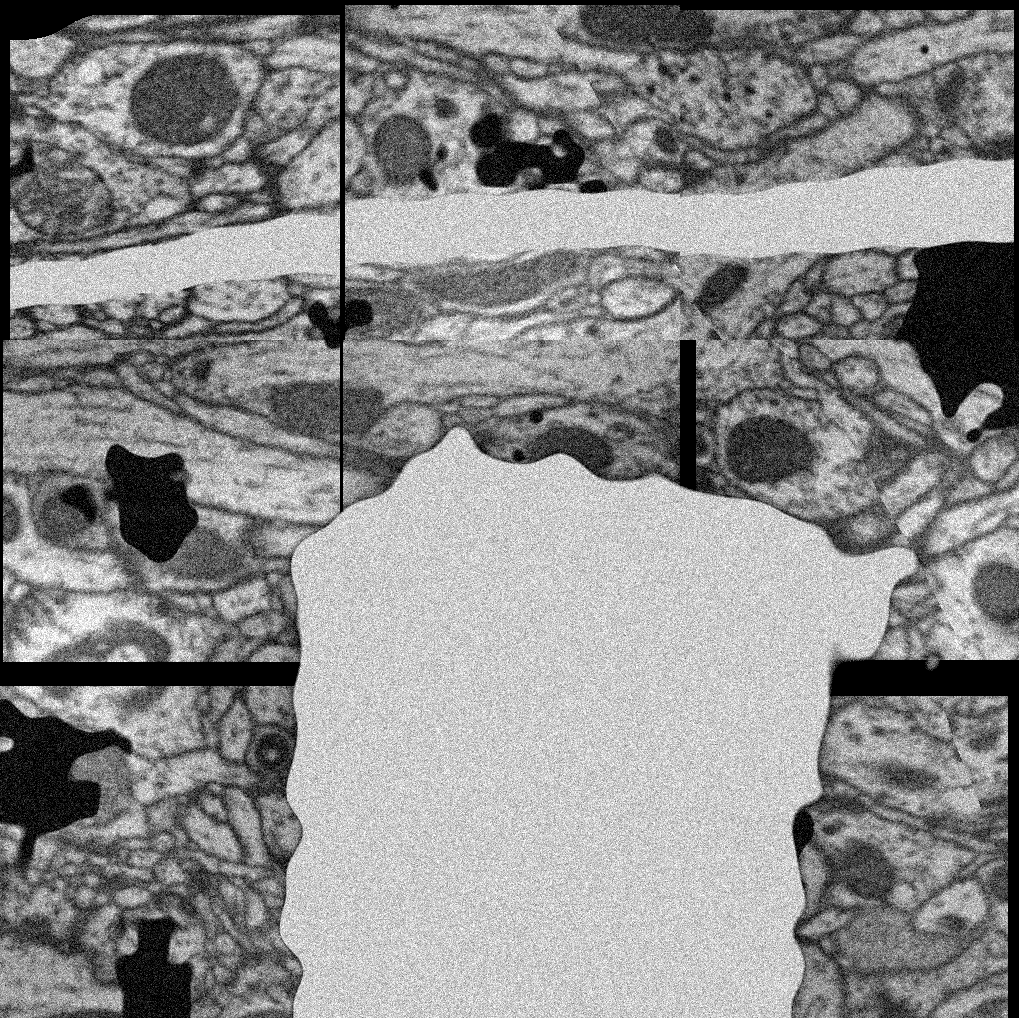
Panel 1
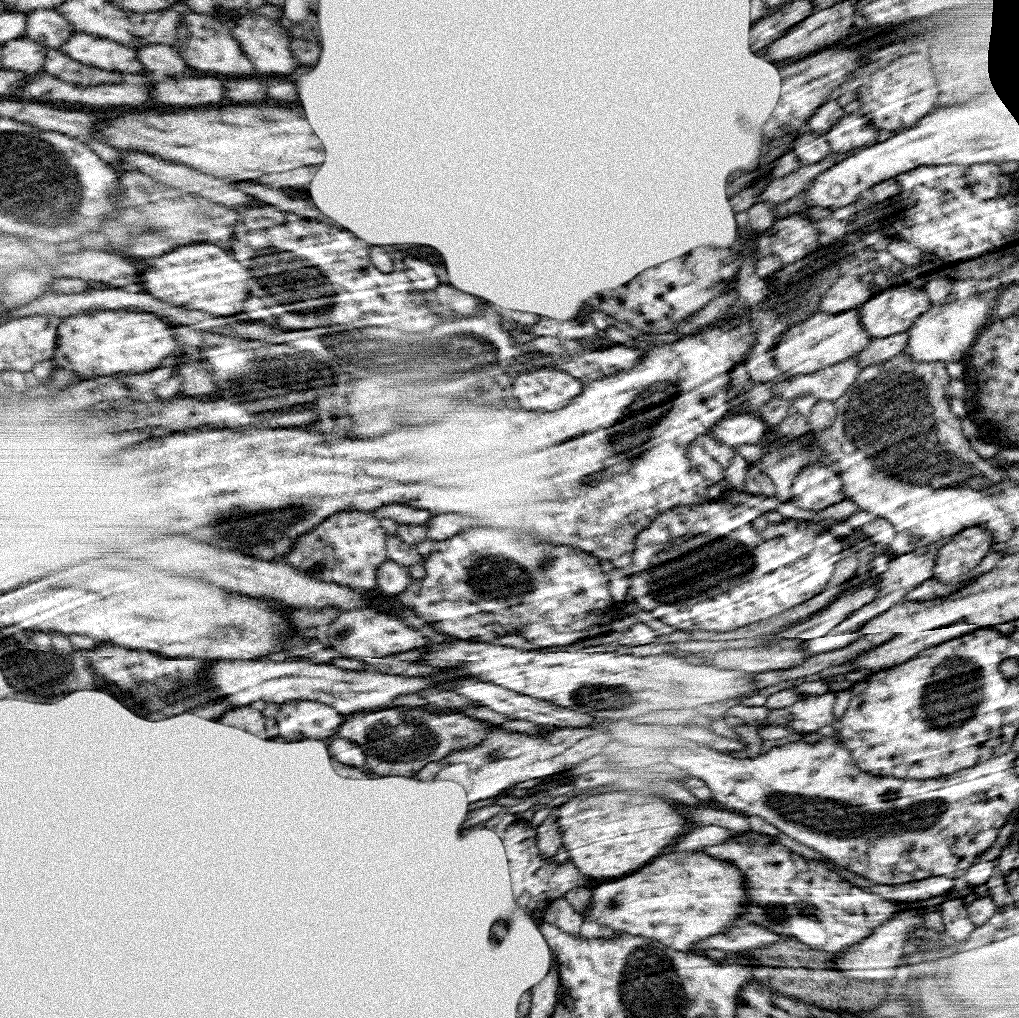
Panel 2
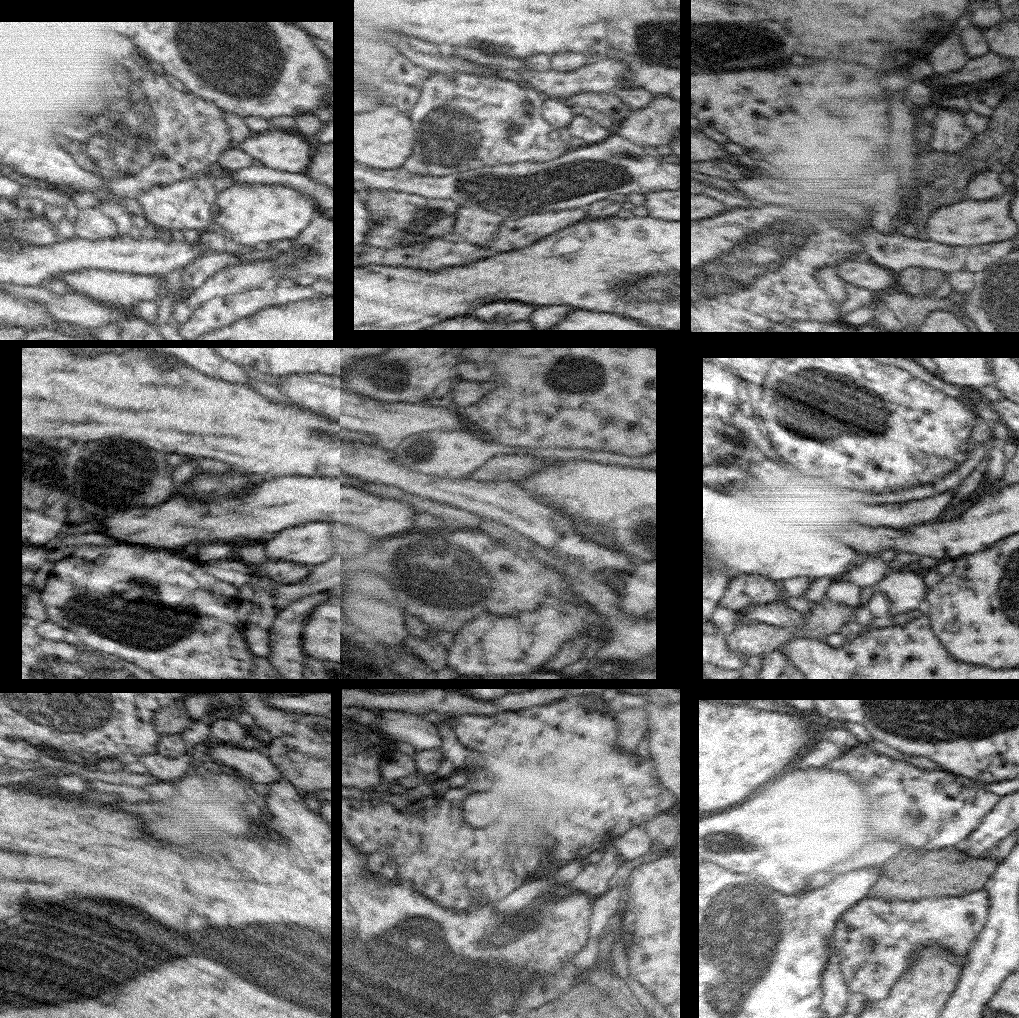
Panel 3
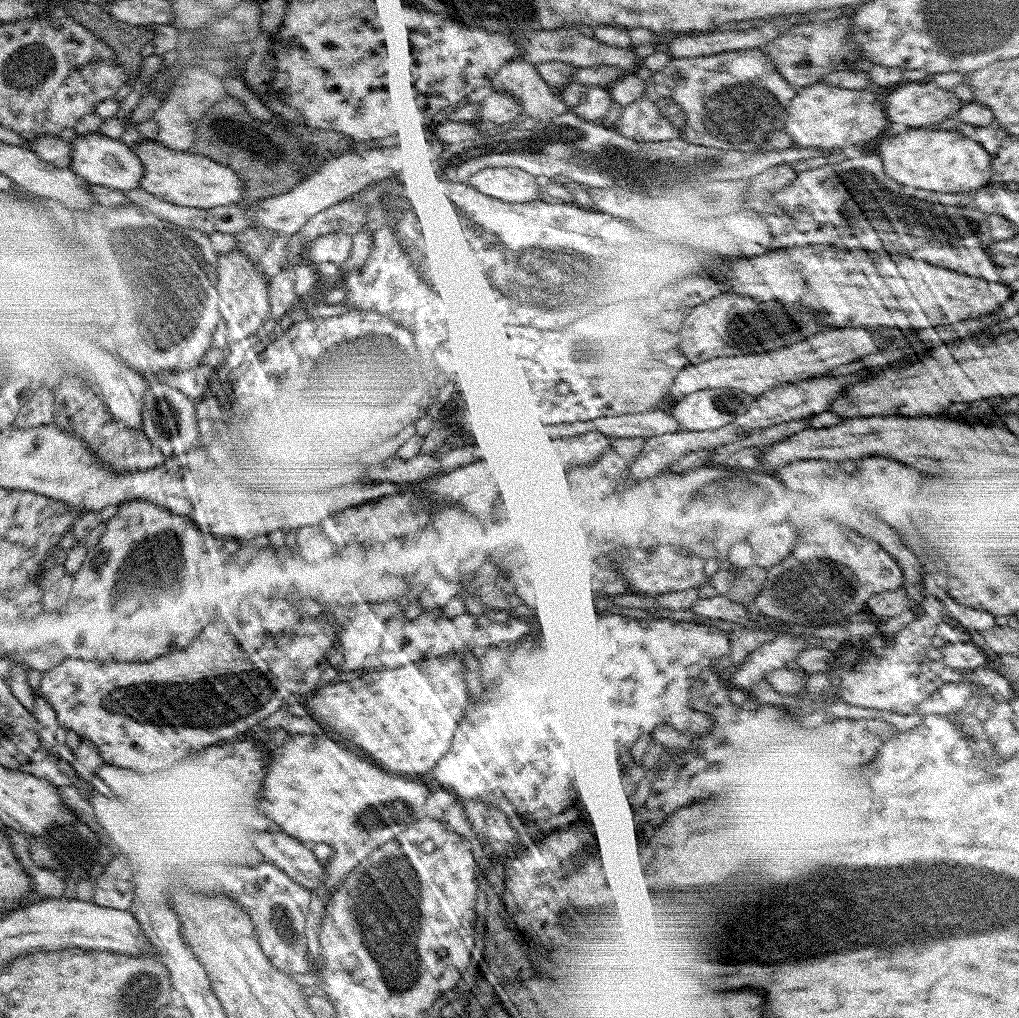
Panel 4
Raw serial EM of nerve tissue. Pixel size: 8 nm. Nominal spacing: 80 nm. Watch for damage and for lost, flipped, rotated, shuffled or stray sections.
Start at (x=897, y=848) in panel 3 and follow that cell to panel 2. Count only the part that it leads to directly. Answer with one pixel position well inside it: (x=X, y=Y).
(x=754, y=937)

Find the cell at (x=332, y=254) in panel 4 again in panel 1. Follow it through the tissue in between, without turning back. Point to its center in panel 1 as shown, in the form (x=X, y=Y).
(x=798, y=327)

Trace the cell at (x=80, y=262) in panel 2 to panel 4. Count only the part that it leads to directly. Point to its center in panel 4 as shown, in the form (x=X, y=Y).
(x=922, y=105)

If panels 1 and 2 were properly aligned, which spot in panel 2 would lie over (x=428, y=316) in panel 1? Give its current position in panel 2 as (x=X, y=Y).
(x=358, y=387)

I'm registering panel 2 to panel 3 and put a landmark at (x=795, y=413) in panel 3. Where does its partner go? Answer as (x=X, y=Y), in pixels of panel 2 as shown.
(x=670, y=584)

